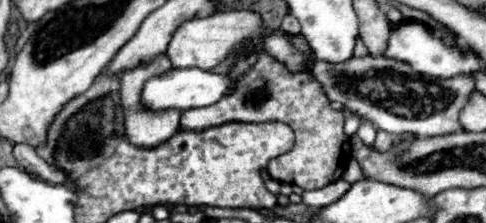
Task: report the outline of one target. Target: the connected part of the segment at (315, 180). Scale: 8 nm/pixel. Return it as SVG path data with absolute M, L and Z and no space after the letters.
M253 52L231 70L235 78L235 92L221 98L213 106L185 110L181 116L183 130L205 130L225 122L285 122L295 132L295 148L287 154L273 158L267 166L271 178L279 182L297 184L303 190L319 190L341 178L349 158L351 142L343 132L345 114L331 108L327 96L323 96L319 84L311 80L309 72L291 74L283 64L271 60L267 52Z

